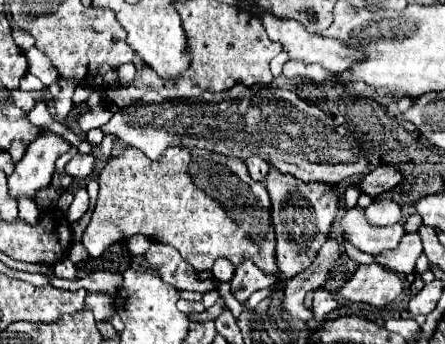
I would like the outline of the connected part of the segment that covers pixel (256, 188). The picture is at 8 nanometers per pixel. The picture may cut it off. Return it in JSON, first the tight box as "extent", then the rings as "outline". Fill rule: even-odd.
{"extent":[83,147,277,273],"outline":[[[127,147],[121,155],[111,157],[99,175],[99,197],[91,221],[83,233],[83,245],[91,257],[99,257],[109,245],[123,241],[131,235],[145,235],[151,241],[161,241],[177,247],[185,259],[197,269],[211,269],[215,259],[227,257],[233,265],[243,259],[253,259],[265,273],[277,273],[275,269],[275,233],[271,221],[271,201],[265,185],[253,181],[241,159],[223,157],[205,149],[169,147],[157,161],[145,159],[141,151]]]}

